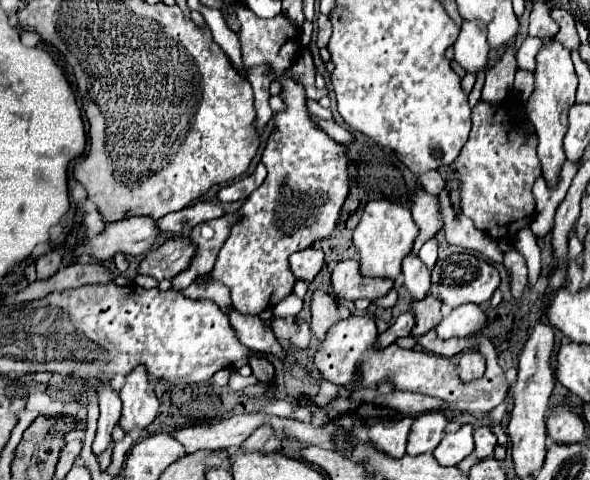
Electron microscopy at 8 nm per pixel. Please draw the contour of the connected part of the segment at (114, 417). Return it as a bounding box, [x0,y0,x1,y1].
[93,382,121,456]

